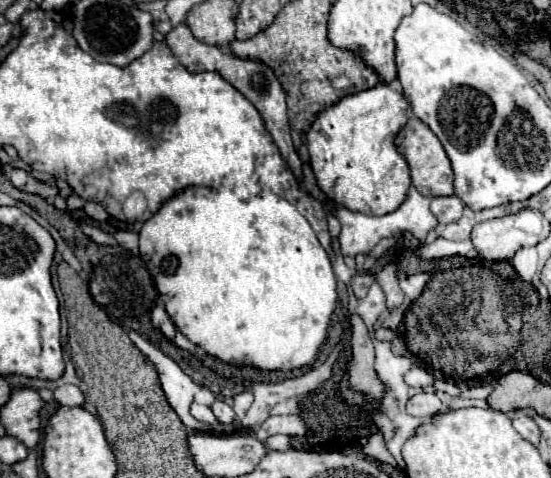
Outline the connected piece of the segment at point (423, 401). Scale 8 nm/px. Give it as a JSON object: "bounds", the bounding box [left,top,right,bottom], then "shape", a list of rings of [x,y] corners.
{"bounds":[407,391,441,417],"shape":[[[419,391],[413,397],[409,397],[407,401],[407,413],[411,417],[433,417],[435,413],[441,411],[441,401],[437,399],[435,393],[427,393],[427,391]]]}

